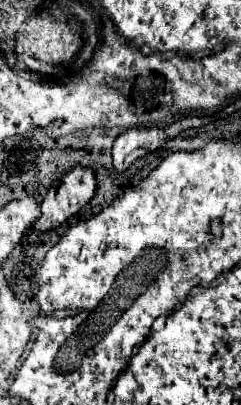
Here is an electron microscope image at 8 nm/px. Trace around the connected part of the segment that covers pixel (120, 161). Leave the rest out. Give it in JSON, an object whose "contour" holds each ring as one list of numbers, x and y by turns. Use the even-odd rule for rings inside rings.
{"contour":[[192,117,180,120,166,128,132,128,122,132,112,148,112,164,118,172,128,170,138,158,156,152,162,144,189,128,206,124,206,117]]}

